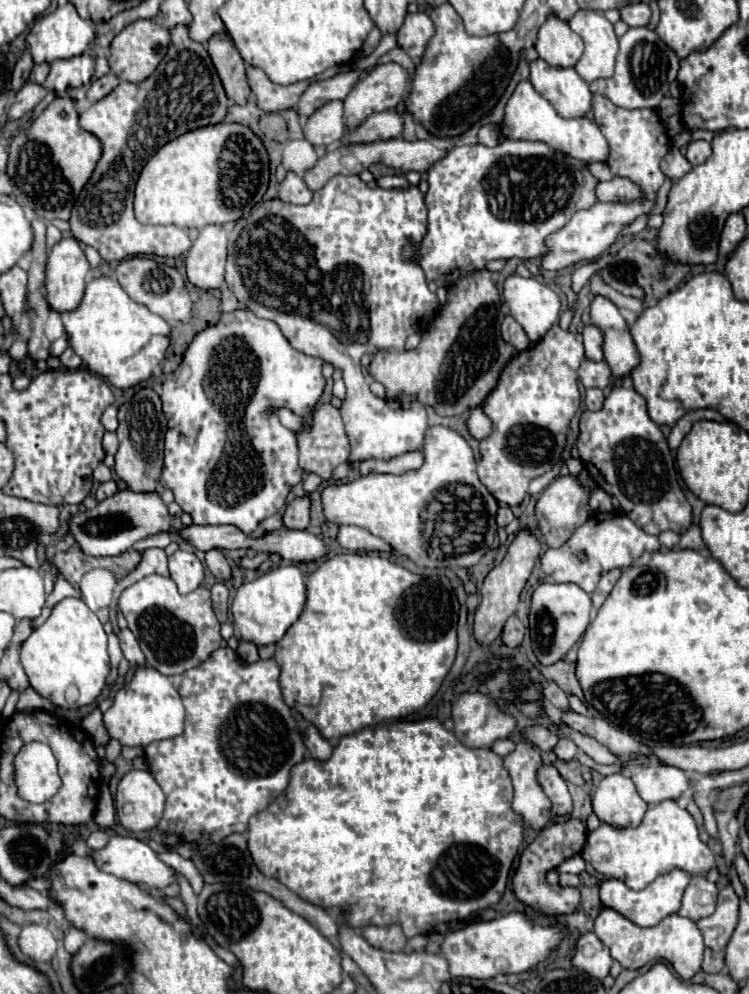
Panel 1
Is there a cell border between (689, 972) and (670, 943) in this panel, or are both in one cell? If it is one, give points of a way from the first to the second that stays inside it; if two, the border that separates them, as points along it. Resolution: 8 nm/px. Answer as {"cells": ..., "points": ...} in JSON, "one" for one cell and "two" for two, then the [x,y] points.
{"cells":"one","points":[[678,958]]}

